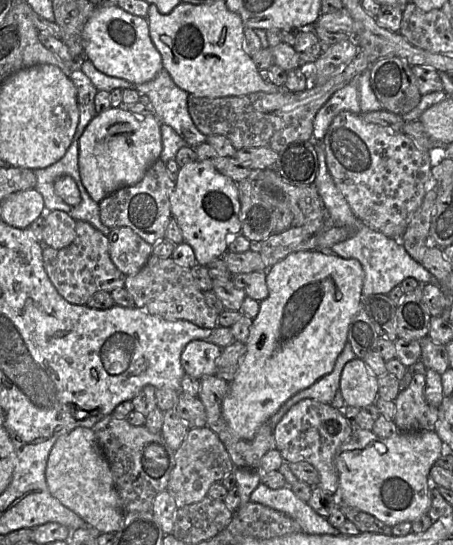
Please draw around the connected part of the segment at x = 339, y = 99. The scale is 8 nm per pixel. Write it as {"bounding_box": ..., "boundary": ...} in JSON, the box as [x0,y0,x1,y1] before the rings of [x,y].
{"bounding_box":[313,78,360,140],"boundary":[[[357,78],[337,90],[319,109],[313,121],[313,138],[322,140],[332,120],[342,112],[360,115],[360,100]]]}

